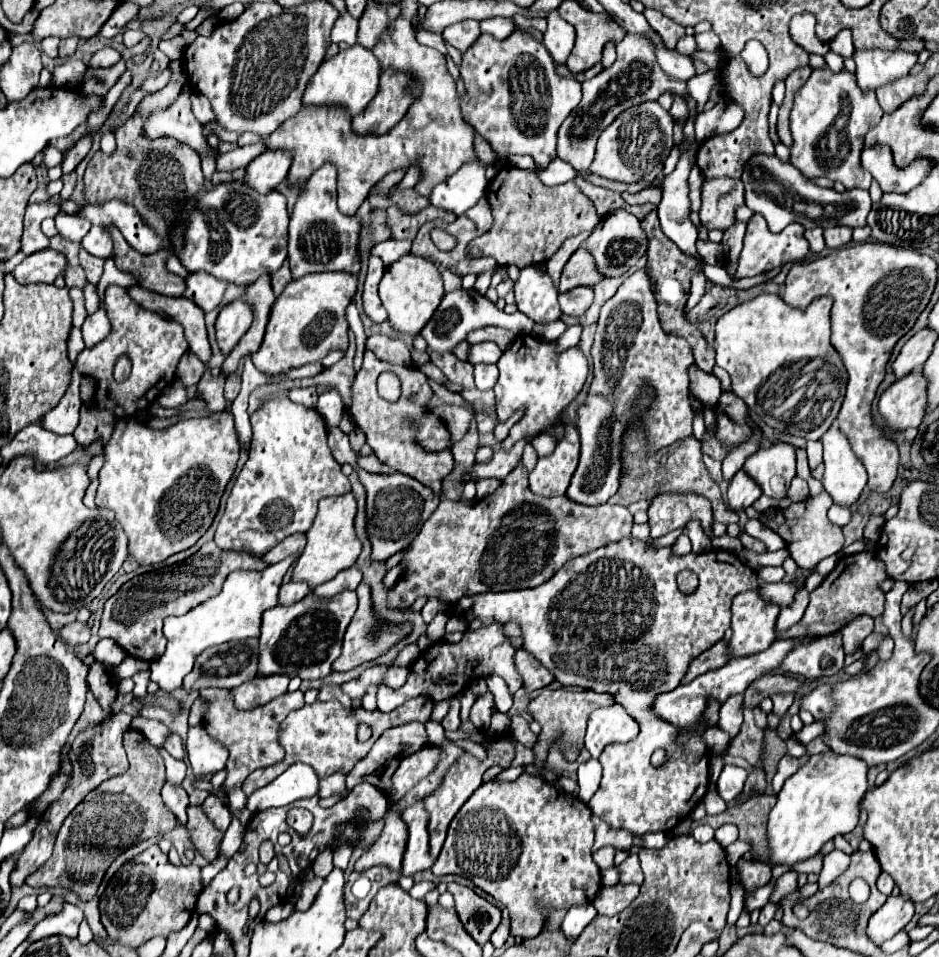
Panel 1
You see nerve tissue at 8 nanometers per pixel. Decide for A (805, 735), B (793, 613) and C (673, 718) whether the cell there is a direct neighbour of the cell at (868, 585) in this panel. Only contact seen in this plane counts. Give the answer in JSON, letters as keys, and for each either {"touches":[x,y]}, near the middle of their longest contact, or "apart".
{"A":"apart","B":{"touches":[799,619]},"C":{"touches":[798,636]}}

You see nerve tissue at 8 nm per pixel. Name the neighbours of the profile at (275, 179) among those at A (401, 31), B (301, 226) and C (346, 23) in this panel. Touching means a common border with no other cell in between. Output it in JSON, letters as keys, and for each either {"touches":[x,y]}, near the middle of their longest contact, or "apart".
{"A":{"touches":[288,153]},"B":"apart","C":"apart"}

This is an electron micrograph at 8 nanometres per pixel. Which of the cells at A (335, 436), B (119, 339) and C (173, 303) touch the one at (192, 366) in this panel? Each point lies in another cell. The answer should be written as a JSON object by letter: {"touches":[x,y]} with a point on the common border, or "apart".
{"A":"apart","B":{"touches":[178,364]},"C":{"touches":[197,356]}}

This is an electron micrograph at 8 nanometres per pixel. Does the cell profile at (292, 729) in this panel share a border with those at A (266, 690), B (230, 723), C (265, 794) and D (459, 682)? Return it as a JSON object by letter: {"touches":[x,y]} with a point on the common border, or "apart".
{"A":"apart","B":{"touches":[278,743]},"C":{"touches":[285,770]},"D":{"touches":[405,702]}}

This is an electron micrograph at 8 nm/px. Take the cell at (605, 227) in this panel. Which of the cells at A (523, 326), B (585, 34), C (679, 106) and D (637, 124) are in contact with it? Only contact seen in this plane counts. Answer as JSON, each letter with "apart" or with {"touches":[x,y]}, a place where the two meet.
{"A":"apart","B":"apart","C":"apart","D":"apart"}

